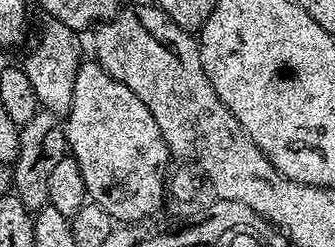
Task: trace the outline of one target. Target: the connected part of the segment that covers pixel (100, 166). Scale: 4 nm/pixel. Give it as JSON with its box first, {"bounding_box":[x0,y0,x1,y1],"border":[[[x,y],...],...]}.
{"bounding_box":[65,61,171,225],"border":[[[96,61],[82,62],[75,77],[75,93],[65,123],[65,138],[71,157],[83,173],[86,196],[107,209],[118,224],[137,225],[140,219],[151,218],[160,209],[161,202],[166,202],[171,156],[168,145],[163,141],[163,133],[159,133],[159,125],[155,125],[155,117],[151,117],[151,109],[147,109],[147,105],[143,105],[127,85],[108,75]]]}

